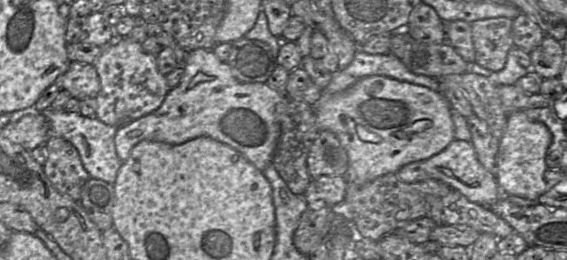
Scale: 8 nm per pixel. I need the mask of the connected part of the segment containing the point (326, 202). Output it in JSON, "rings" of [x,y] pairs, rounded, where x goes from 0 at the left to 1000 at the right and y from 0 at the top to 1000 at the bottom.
{"rings":[[[564,677],[549,692],[536,758],[543,796],[563,804],[603,777],[610,723],[612,696],[607,677]]]}

